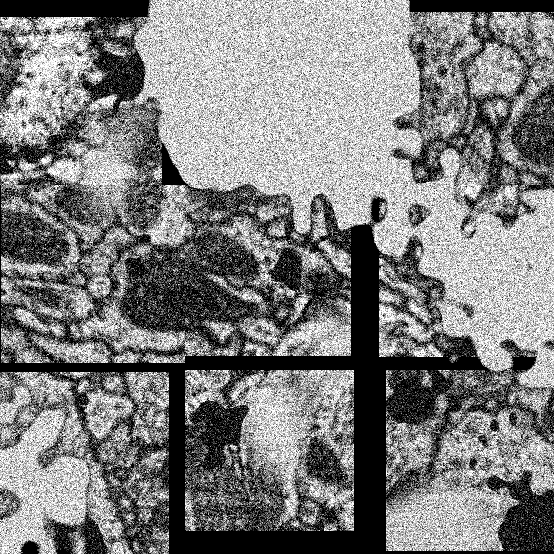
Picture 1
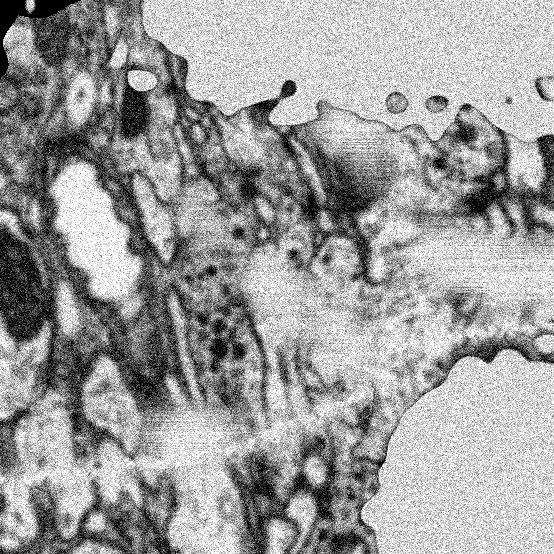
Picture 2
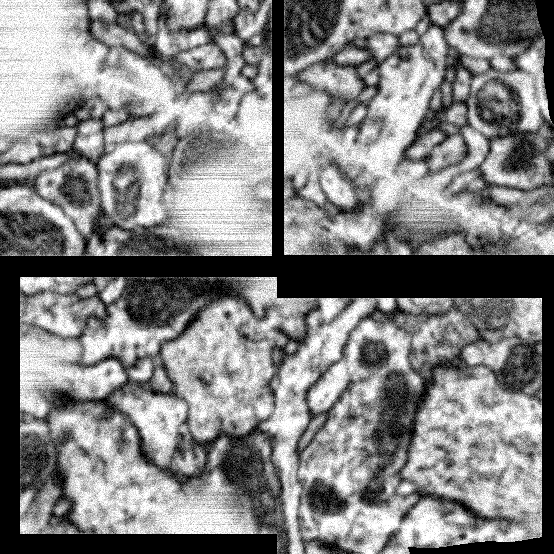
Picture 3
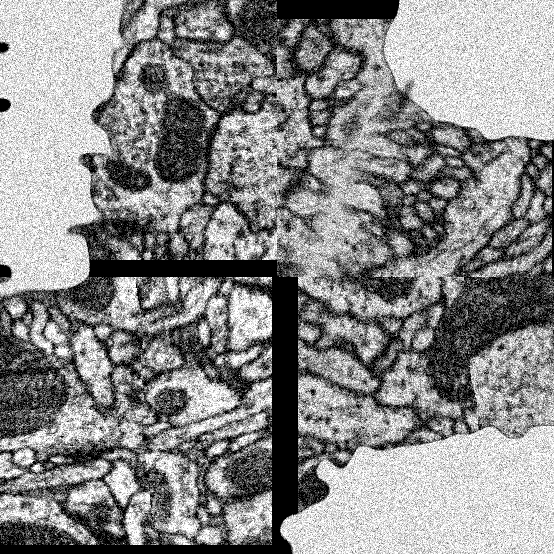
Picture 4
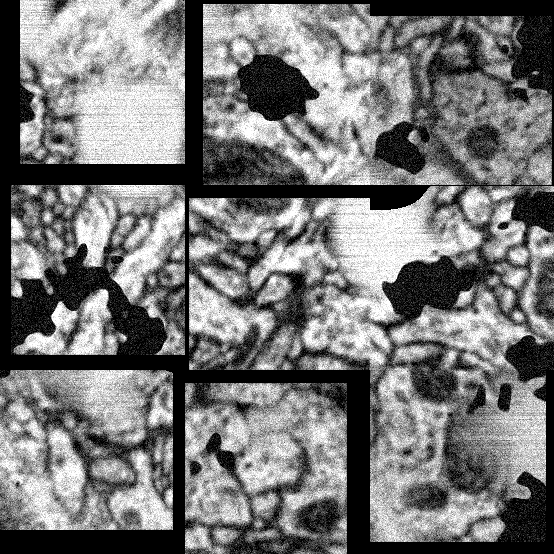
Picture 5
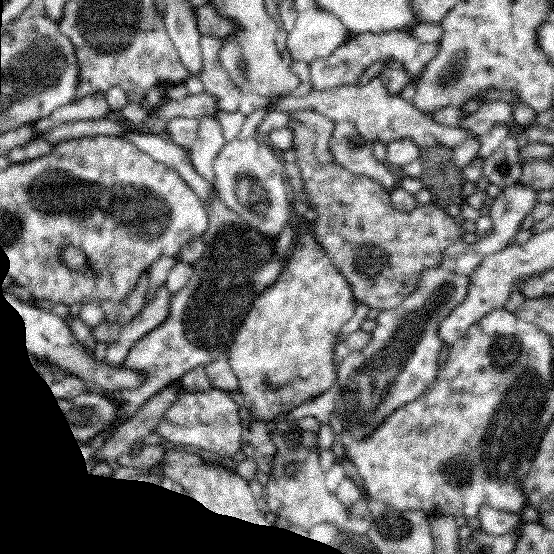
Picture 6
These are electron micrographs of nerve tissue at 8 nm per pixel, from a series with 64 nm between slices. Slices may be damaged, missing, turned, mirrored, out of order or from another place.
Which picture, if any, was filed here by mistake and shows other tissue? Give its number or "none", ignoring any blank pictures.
2

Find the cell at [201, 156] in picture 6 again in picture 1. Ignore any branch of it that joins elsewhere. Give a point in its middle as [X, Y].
[67, 171]

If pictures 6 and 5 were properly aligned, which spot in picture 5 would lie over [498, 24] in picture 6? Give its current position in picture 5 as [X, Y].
[189, 454]

